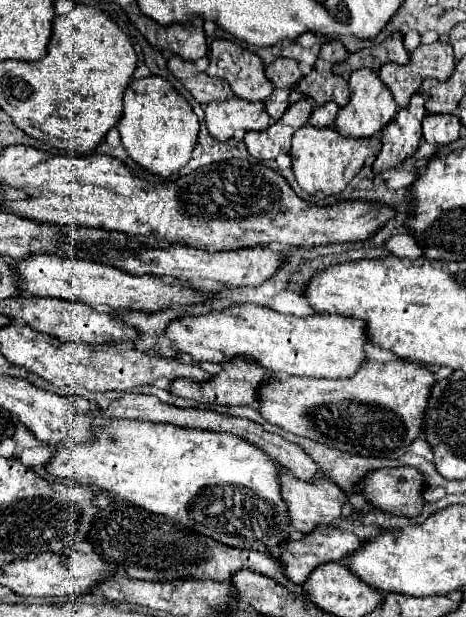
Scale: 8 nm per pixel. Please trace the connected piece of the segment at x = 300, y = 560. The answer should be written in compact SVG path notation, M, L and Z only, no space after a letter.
M319 527L301 541L287 541L283 549L283 569L287 577L303 585L311 571L329 561L343 561L361 547L361 539L353 533L339 531L337 527Z

